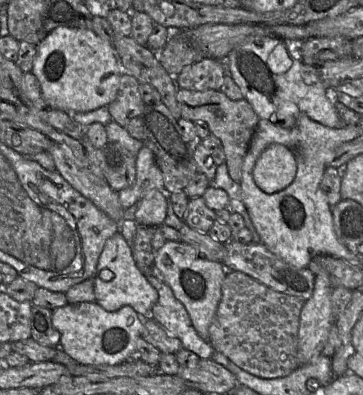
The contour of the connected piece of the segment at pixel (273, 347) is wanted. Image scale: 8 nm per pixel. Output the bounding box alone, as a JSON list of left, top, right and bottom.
[208,271,305,379]

